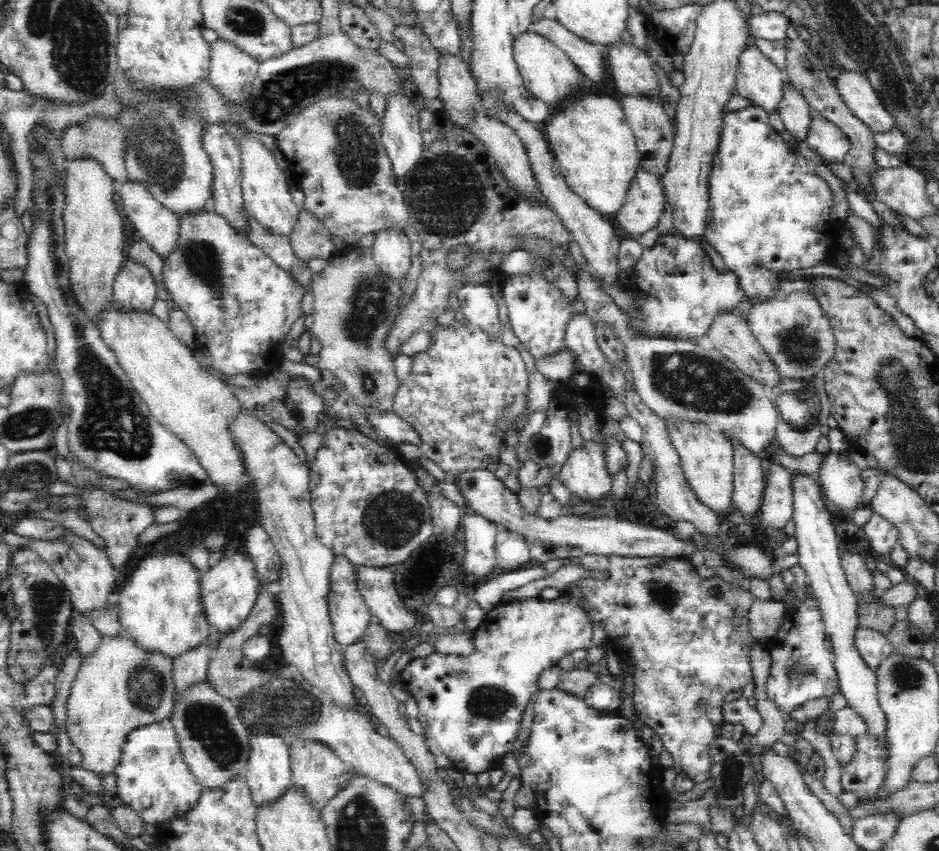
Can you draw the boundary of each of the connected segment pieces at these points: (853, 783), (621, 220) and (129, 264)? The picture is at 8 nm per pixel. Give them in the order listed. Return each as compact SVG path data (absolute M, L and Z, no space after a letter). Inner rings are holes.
M866 734L860 735L858 758L850 767L842 769L844 791L855 794L859 802L876 798L879 788L885 783L886 767L877 744Z
M639 163L628 182L622 206L615 212L616 222L628 234L642 235L657 226L664 201L663 185L659 177Z
M128 256L118 270L112 290L114 299L126 309L151 311L157 300L156 280L150 270Z

